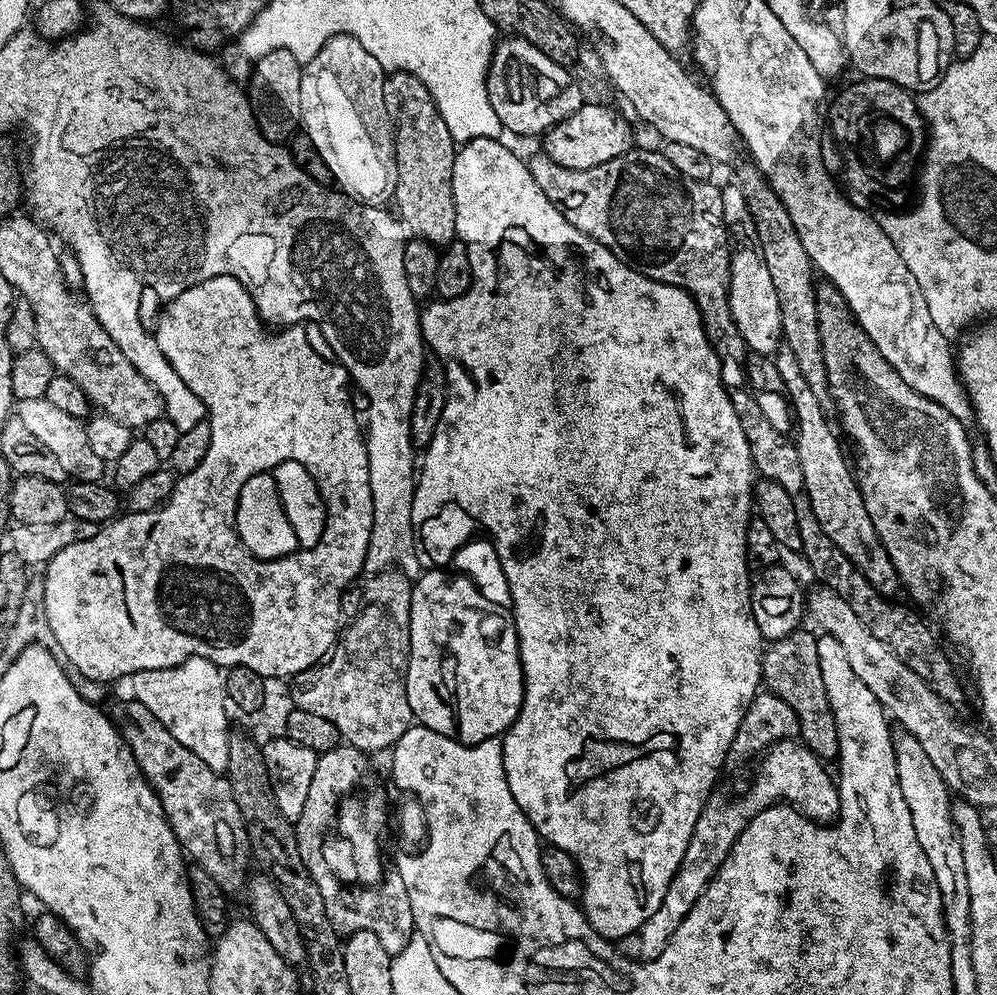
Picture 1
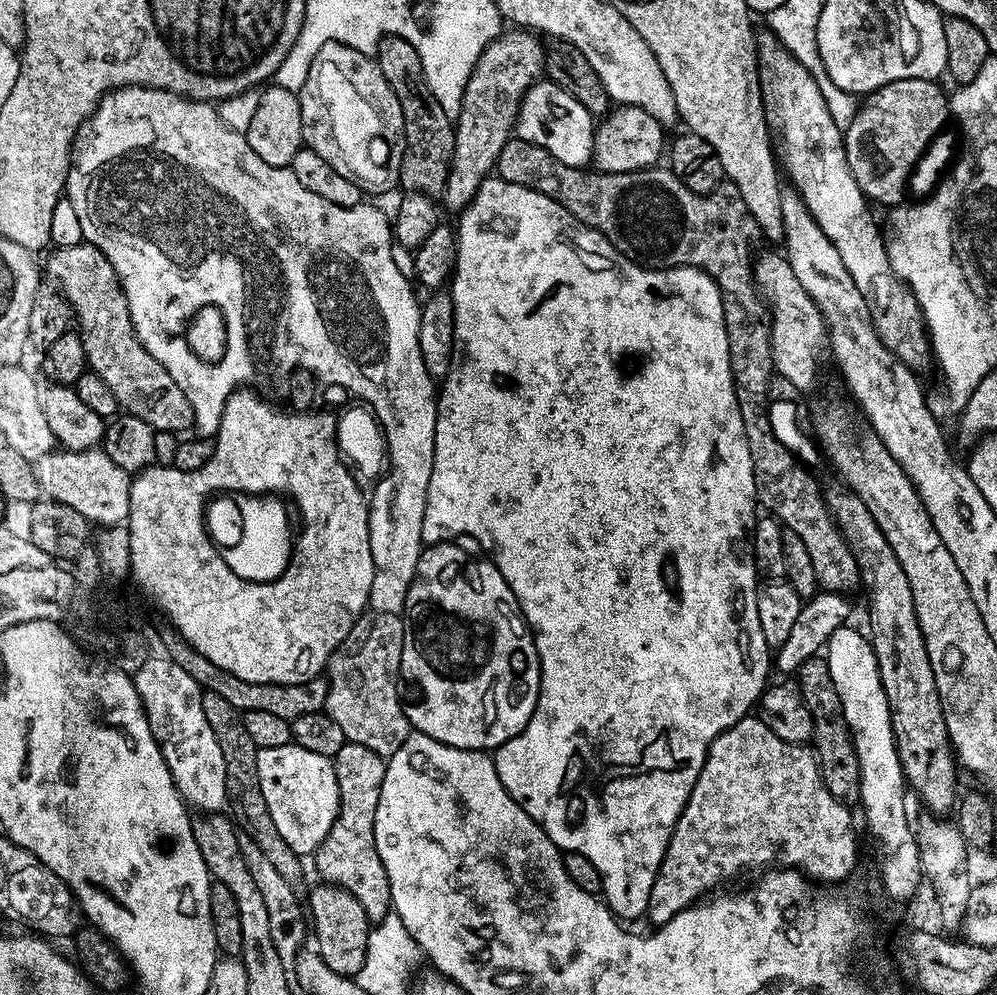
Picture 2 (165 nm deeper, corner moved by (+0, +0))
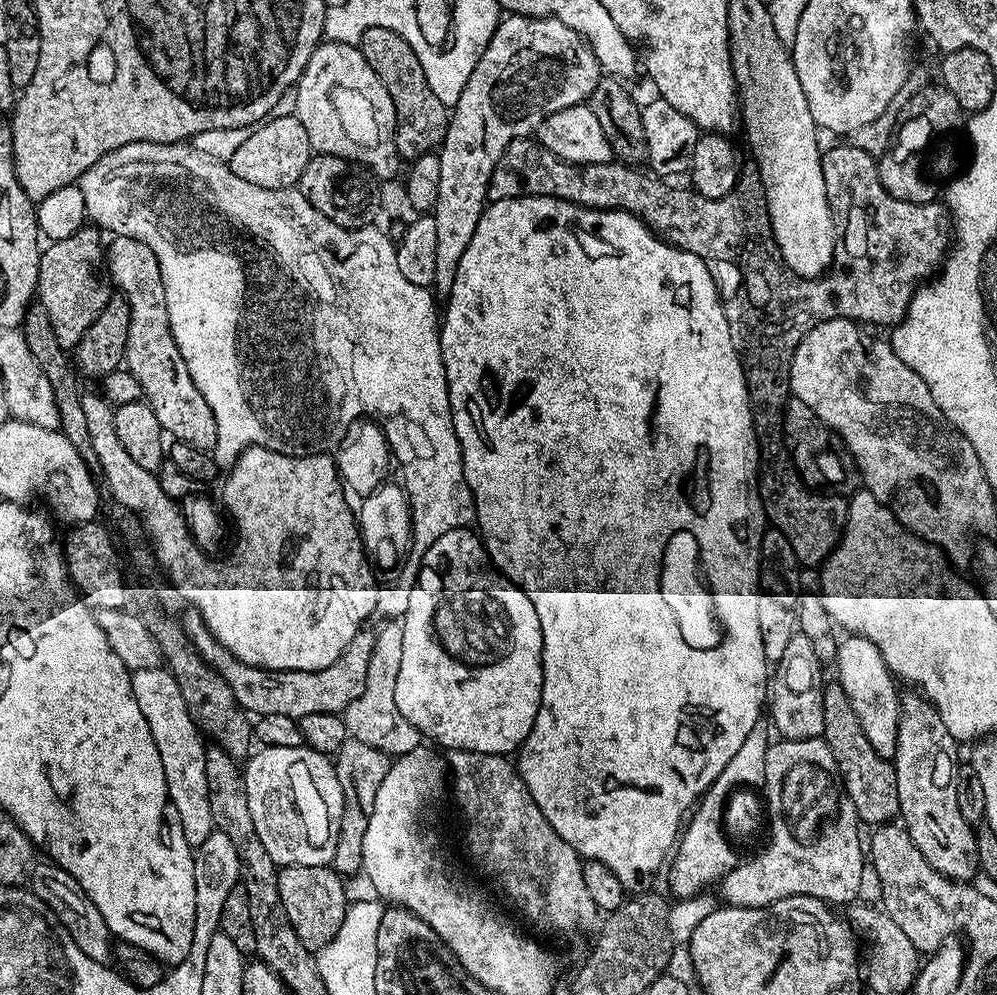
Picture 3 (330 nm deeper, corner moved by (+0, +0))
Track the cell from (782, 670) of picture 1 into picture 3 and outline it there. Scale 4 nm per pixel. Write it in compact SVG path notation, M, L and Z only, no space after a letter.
M838 682L824 684L822 714L824 715L822 739L830 746L830 754L834 754L834 762L840 771L844 792L850 798L857 817L865 825L868 823L872 824L871 826L895 821L900 816L895 763L882 758L882 754L878 754L878 750L870 746L870 738L866 738L866 730L862 730L862 722L858 722L858 714L854 714L854 706L850 706L850 698L846 698L846 690L842 690Z

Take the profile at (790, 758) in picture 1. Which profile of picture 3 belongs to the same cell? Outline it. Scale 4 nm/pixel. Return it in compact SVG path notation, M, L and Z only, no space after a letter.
M783 738L769 743L768 753L766 754L766 778L767 791L772 791L772 804L776 807L777 816L772 820L772 841L768 844L765 852L757 854L753 860L737 863L736 867L729 870L719 881L718 888L724 895L723 903L734 908L765 908L767 904L778 902L782 898L790 898L791 896L813 896L819 900L823 900L829 906L837 906L836 904L851 905L859 894L860 887L864 884L864 868L866 872L866 852L860 849L860 828L858 817L854 806L850 802L850 798L844 792L844 784L840 780L840 771L834 762L834 754L830 754L830 746L822 738L814 740L785 740Z

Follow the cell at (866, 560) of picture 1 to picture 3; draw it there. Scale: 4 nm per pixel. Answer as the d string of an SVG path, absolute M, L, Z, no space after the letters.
M919 694L911 695L905 695L902 700L894 757L902 824L910 834L914 846L922 850L926 862L930 862L934 870L941 872L947 880L968 882L976 875L980 864L976 853L976 833L973 825L962 818L958 806L958 794L954 783L958 769L958 762L956 762L958 742L952 737L950 730L946 730L946 722L942 722L942 718L933 705Z

